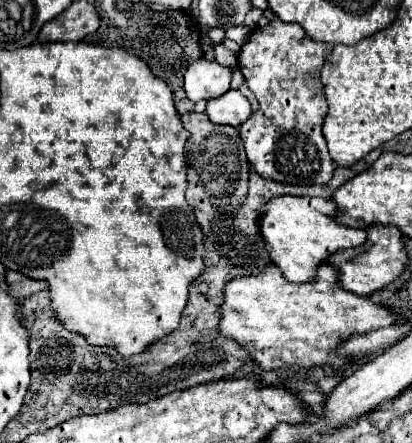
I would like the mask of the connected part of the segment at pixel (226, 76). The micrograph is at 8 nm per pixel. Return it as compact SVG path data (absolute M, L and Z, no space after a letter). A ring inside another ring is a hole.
M205 57L193 61L185 73L185 93L193 103L201 99L209 101L213 97L227 93L229 83L231 83L231 69Z

